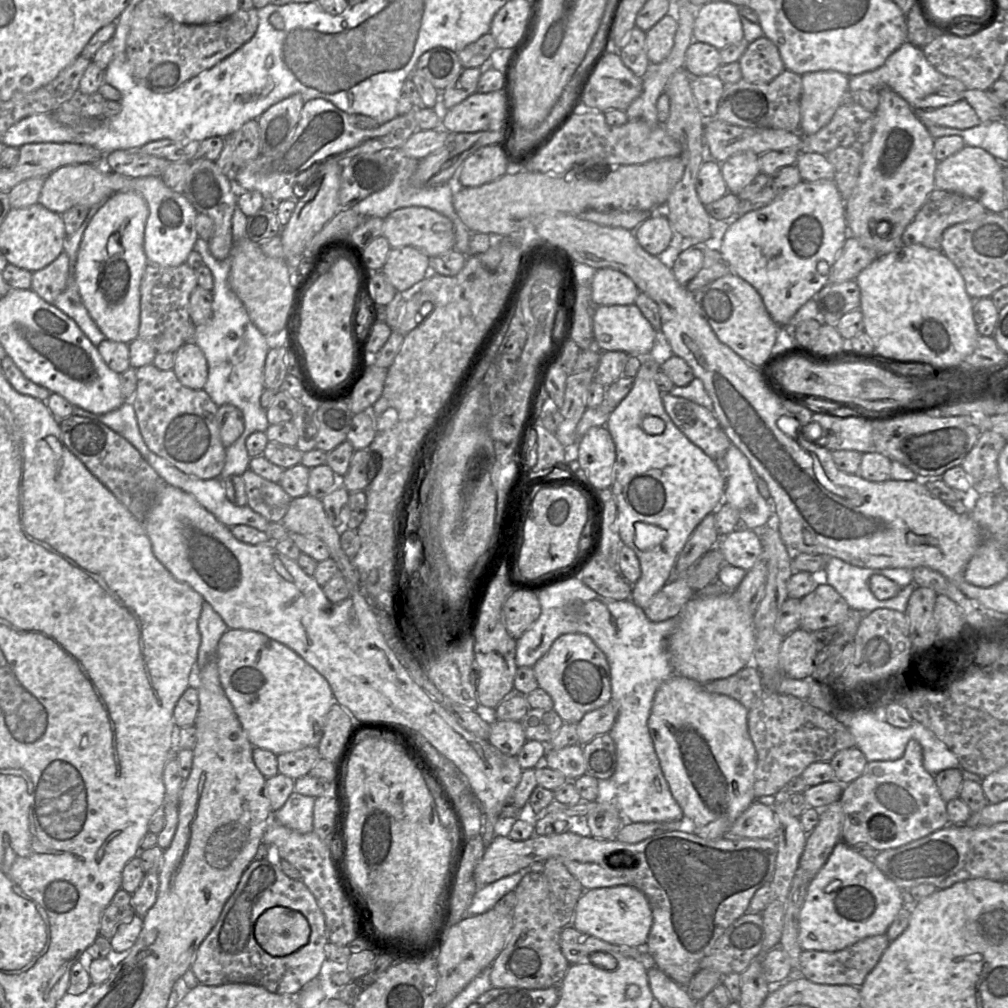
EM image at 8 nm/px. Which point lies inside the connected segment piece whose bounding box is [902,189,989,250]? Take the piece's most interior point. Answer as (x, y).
(942, 209)

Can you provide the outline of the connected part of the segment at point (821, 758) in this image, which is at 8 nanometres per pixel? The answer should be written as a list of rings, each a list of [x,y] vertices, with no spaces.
[[[765,692],[757,706],[748,713],[748,731],[757,753],[754,793],[756,798],[775,795],[812,763],[829,762],[836,753],[855,747],[851,732],[834,716],[814,707],[807,700],[778,692]]]

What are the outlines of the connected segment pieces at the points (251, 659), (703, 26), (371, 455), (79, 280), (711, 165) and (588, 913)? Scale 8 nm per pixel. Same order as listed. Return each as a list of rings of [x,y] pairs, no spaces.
[[[228,629],[218,643],[216,660],[220,683],[253,747],[279,755],[319,745],[325,716],[337,701],[328,681],[300,655],[263,633]]]
[[[716,1],[698,8],[693,38],[718,50],[742,41],[744,34],[739,7],[730,2]]]
[[[369,448],[355,450],[350,460],[348,472],[339,478],[341,484],[349,493],[364,491],[375,478],[380,467],[380,456]]]
[[[133,191],[116,192],[105,201],[93,216],[79,246],[74,266],[74,278],[82,302],[105,338],[114,342],[129,344],[138,338],[140,324],[140,284],[148,265],[143,248],[144,230],[148,214],[147,203],[140,194]]]
[[[709,156],[698,173],[696,191],[704,206],[721,199],[729,193],[721,173],[721,164]]]
[[[629,885],[585,890],[576,903],[571,925],[580,932],[617,946],[645,948],[653,924],[647,897]]]

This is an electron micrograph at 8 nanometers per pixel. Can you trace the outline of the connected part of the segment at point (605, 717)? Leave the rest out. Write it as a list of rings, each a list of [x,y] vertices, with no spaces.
[[[612,701],[586,713],[577,723],[578,744],[584,745],[598,735],[609,733],[617,714],[617,706]]]

